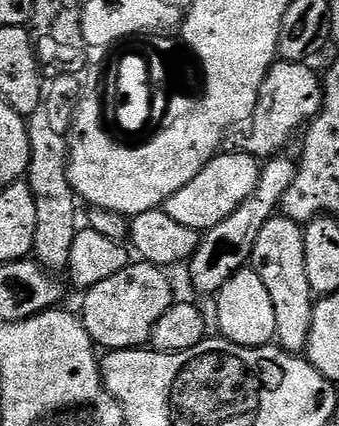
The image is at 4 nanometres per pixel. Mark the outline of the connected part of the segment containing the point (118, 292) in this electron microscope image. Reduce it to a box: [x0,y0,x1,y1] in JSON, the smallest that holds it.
[81,261,177,351]

